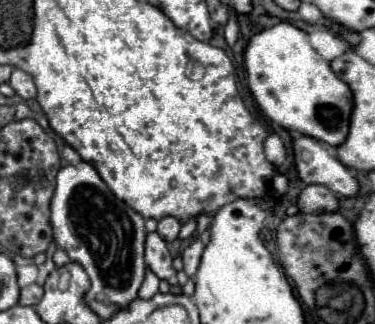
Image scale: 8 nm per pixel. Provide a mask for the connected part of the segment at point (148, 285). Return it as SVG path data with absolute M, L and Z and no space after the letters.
M145 269L145 279L141 283L139 297L147 299L147 297L153 297L157 291L159 291L159 277L151 269Z

